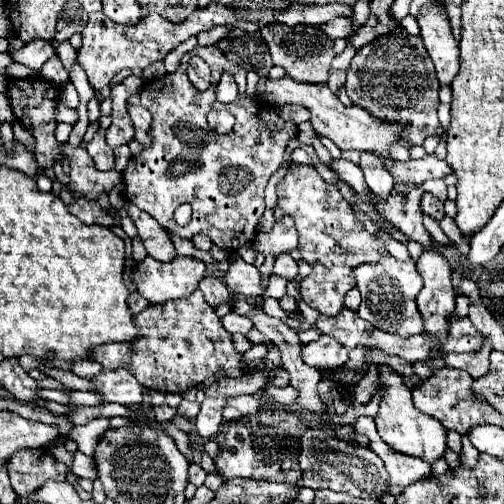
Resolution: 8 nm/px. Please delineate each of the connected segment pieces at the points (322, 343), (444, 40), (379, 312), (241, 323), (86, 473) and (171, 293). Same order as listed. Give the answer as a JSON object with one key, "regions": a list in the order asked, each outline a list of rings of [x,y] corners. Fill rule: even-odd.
{"regions":[[[[321,335],[319,341],[303,345],[303,361],[317,369],[339,369],[347,363],[347,349],[329,335]]],[[[429,3],[417,15],[417,23],[423,45],[435,63],[437,79],[441,83],[451,83],[459,71],[459,43],[451,33],[447,13],[437,3]]],[[[383,257],[373,265],[359,265],[353,273],[361,293],[361,305],[357,313],[363,321],[369,321],[379,331],[395,333],[403,339],[421,333],[421,315],[417,313],[415,303],[415,297],[421,291],[421,277],[413,259],[397,261],[395,257]]],[[[229,313],[221,319],[221,325],[233,335],[233,333],[243,333],[247,335],[253,329],[253,323],[245,317],[245,315],[237,315],[237,313]]],[[[75,451],[75,463],[71,467],[71,473],[77,475],[77,477],[85,477],[85,479],[91,479],[95,481],[95,465],[93,465],[93,459],[83,455],[81,451]]],[[[147,257],[133,267],[137,293],[153,305],[191,295],[203,277],[205,263],[191,257],[175,257],[169,263],[159,263]]]]}

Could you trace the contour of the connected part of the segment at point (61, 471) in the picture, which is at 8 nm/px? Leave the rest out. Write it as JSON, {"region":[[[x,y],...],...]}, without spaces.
{"region":[[[19,449],[17,453],[13,453],[7,467],[11,487],[17,495],[29,495],[37,491],[47,479],[63,481],[69,473],[69,469],[61,461],[51,461],[47,449]]]}

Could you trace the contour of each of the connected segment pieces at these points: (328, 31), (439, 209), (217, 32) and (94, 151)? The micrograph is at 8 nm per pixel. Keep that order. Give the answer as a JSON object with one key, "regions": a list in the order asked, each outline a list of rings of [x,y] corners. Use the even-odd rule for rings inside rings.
{"regions":[[[[337,17],[333,21],[327,21],[327,23],[319,25],[319,29],[329,39],[339,39],[339,37],[347,37],[349,35],[349,29],[353,29],[353,21],[349,17]]],[[[425,193],[421,201],[423,201],[423,215],[429,215],[429,217],[433,217],[435,221],[441,221],[441,219],[445,217],[443,203],[441,203],[437,197],[433,197],[431,193]]],[[[211,29],[211,31],[205,31],[205,33],[199,33],[197,35],[197,45],[215,45],[219,39],[223,39],[231,29]]],[[[101,117],[99,119],[101,127],[97,131],[97,135],[93,137],[93,141],[87,143],[87,151],[95,163],[95,169],[99,171],[109,171],[113,169],[113,149],[105,143],[105,129],[111,125],[111,119],[109,117]]]]}

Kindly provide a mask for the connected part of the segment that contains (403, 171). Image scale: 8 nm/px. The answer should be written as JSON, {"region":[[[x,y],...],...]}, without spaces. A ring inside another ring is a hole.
{"region":[[[427,155],[417,161],[383,161],[395,181],[409,181],[409,185],[421,185],[427,179],[443,179],[453,173],[451,165],[445,159]]]}

